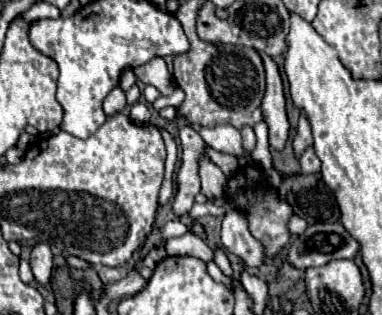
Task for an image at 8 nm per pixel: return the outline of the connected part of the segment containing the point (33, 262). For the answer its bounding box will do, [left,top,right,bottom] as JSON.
[30,243,52,285]

